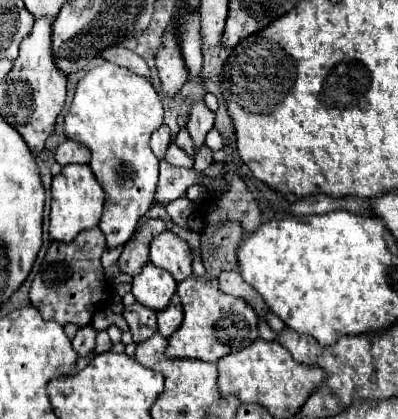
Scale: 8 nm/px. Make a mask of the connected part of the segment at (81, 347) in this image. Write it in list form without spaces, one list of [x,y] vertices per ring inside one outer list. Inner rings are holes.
[[[92,325],[80,327],[80,331],[74,337],[74,349],[78,357],[88,357],[94,351],[94,337],[96,337],[96,331],[92,329]]]

